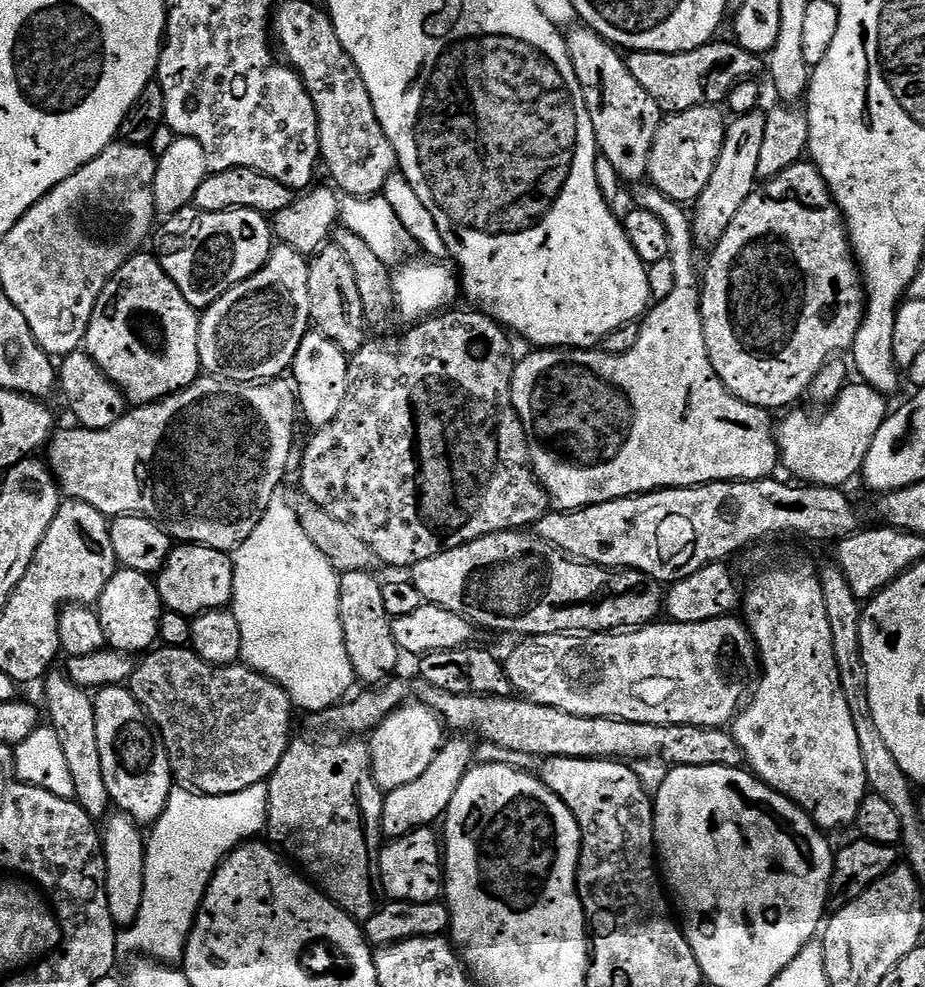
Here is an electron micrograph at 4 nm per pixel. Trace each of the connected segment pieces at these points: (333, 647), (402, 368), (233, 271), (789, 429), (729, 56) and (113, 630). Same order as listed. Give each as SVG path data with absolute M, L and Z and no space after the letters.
M283 495L273 498L254 534L250 534L250 538L246 538L246 542L236 549L232 556L232 569L234 590L230 610L238 618L238 630L242 630L240 655L243 663L284 688L297 709L305 708L308 712L319 714L325 708L341 703L353 691L354 685L338 610L341 573L326 559L322 550L306 538L306 530L302 530L298 522L295 507L289 501L287 504Z
M448 310L443 314L432 314L427 318L421 319L419 322L413 323L412 328L404 336L404 341L400 344L400 349L395 353L392 349L380 344L372 344L366 342L358 351L351 353L348 362L348 385L346 386L346 398L342 398L342 410L338 410L338 414L334 418L334 422L330 422L324 428L315 429L308 440L308 445L304 448L304 457L300 460L300 484L303 495L310 497L319 508L326 510L326 514L330 514L334 518L338 518L338 522L346 522L346 526L350 526L350 530L354 530L354 534L358 534L358 538L362 538L362 542L366 542L370 546L373 557L377 561L380 560L384 564L393 564L396 568L411 569L413 564L422 562L426 558L434 558L438 554L442 554L446 550L454 550L458 546L462 546L471 540L477 540L483 536L489 536L495 532L511 532L513 530L524 530L529 526L535 525L537 520L541 520L550 508L548 495L544 492L544 487L540 485L536 479L536 473L532 470L532 463L528 461L528 435L522 426L522 422L515 418L504 420L504 412L511 413L512 407L512 369L514 367L514 355L512 356L512 348L508 345L510 339L509 333L493 317L480 312L456 312L457 310Z
M189 206L167 217L163 223L154 236L154 255L164 273L178 286L182 298L197 310L209 308L226 294L226 290L255 274L274 247L274 228L269 217L245 208L229 212L198 212Z
M849 382L844 385L840 397L832 401L830 407L825 411L829 412L820 421L816 421L812 416L807 416L804 412L789 411L787 413L789 416L781 424L779 421L778 427L775 429L778 460L782 468L793 472L797 476L797 478L795 477L797 481L822 488L840 488L847 480L852 480L855 476L857 479L863 473L866 454L870 454L874 434L878 434L882 422L890 414L890 407L888 408L888 404L884 400L887 400L885 393L874 390L868 384Z
M735 42L703 44L702 47L689 52L629 51L626 59L630 74L634 74L642 90L646 90L650 98L654 98L654 102L664 114L723 105L734 90L734 86L749 75L749 53Z
M120 568L106 582L106 590L102 590L98 601L105 645L125 654L147 653L159 641L160 619L165 610L156 580L149 573Z

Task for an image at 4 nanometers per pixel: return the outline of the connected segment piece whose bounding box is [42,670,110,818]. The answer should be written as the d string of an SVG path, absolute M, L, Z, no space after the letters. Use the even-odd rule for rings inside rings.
M49 671L46 679L43 681L44 704L48 707L48 716L46 712L47 723L58 734L58 743L62 746L62 754L66 757L66 767L70 770L70 779L74 781L74 799L77 804L82 806L93 818L104 818L109 815L110 801L108 791L106 790L106 778L102 778L102 758L98 758L98 733L94 718L93 697L83 688L79 688L63 671Z

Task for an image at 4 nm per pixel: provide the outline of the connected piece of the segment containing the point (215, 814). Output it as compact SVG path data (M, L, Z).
M267 783L225 796L205 796L184 786L173 787L164 812L151 829L152 836L150 832L146 840L142 906L136 920L119 933L119 947L145 952L145 957L168 966L183 961L184 947L212 873L242 842L259 837L256 835L265 831L267 822Z

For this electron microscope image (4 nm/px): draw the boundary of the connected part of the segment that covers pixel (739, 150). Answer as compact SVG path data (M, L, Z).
M760 110L735 117L725 127L722 154L718 154L718 162L714 166L714 174L710 174L710 182L706 182L706 190L702 190L694 202L696 213L693 211L690 216L692 239L701 249L711 250L716 247L722 234L726 234L730 222L734 222L734 214L742 210L742 202L746 202L746 198L750 198L750 194L756 191L758 158L762 154L765 134L766 115Z

